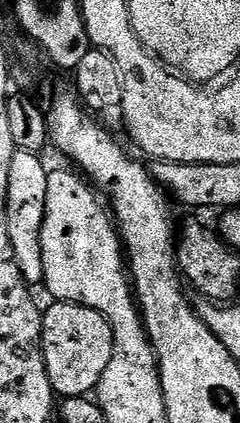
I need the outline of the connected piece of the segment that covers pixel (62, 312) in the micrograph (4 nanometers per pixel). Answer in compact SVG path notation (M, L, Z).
M58 301L49 304L49 309L43 310L44 336L44 362L46 371L50 375L53 394L57 398L87 397L95 390L98 379L102 379L102 371L106 371L110 364L112 354L112 328L108 326L108 320L98 311L94 311L85 305L75 305L69 301Z

